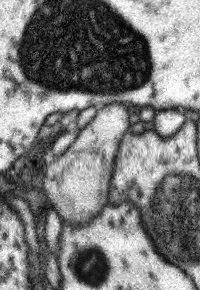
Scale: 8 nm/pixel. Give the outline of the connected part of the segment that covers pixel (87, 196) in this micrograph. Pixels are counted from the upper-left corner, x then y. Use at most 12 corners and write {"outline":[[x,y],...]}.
{"outline":[[124,103],[101,106],[74,143],[46,157],[43,194],[63,223],[109,201]]}

